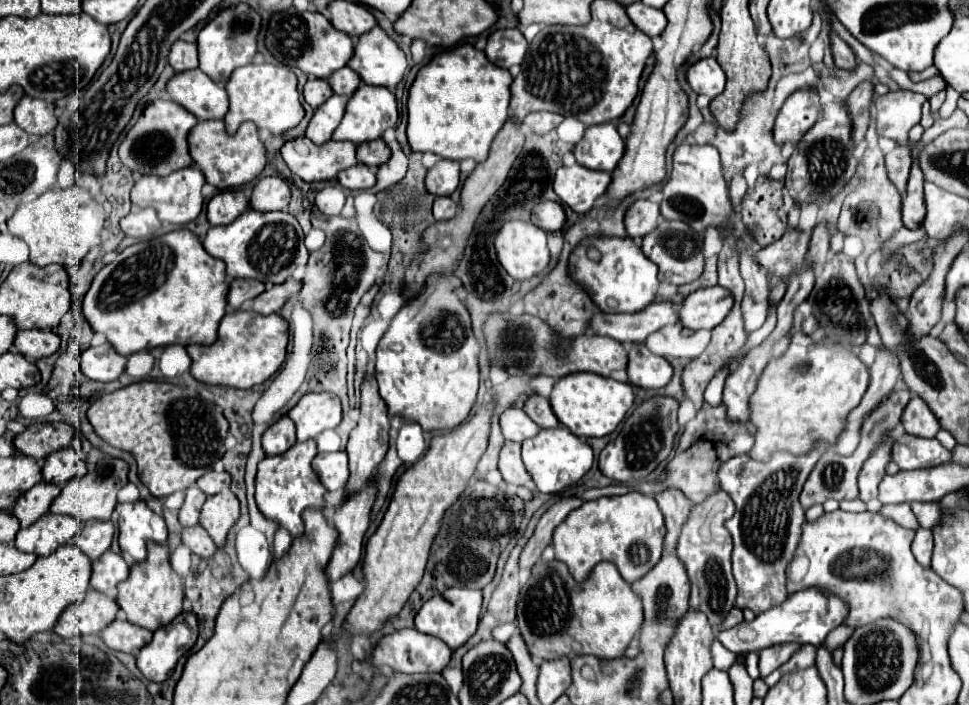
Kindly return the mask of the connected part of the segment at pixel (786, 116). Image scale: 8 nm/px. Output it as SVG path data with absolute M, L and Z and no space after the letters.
M797 89L791 93L783 107L777 113L775 119L775 141L779 145L791 141L797 143L809 127L817 123L817 117L821 117L821 103L819 103L819 91L817 89Z

